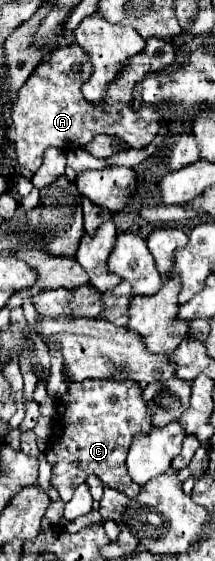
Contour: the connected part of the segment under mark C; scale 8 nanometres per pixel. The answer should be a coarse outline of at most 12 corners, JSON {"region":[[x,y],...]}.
{"region":[[133,380],[75,382],[47,462],[66,503],[89,474],[135,498],[125,466],[151,428]]}

